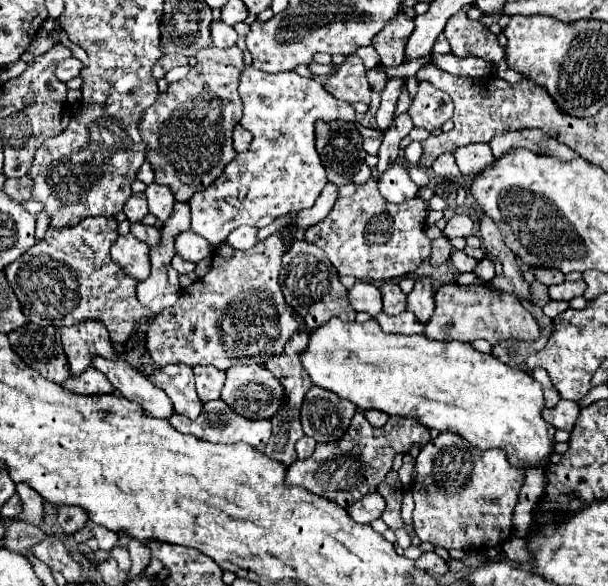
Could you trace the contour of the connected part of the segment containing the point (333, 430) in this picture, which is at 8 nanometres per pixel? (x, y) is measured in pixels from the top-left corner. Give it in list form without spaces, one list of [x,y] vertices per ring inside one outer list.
[[[311,387],[301,407],[301,423],[305,435],[317,443],[339,441],[351,425],[357,407],[327,389]]]

